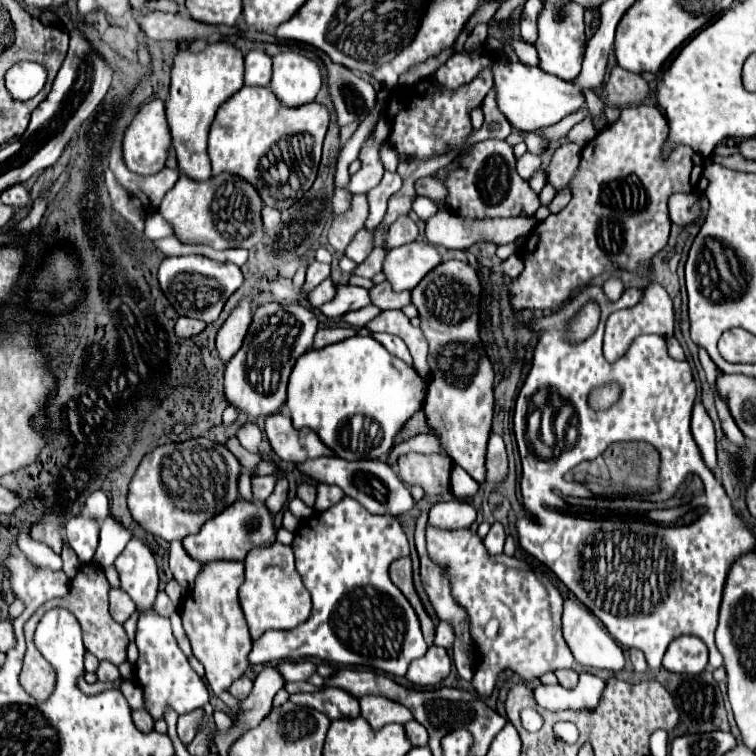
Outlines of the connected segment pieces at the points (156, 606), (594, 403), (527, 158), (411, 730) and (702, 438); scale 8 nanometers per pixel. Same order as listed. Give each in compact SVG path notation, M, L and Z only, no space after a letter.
M159 591L159 593L157 593L157 599L155 599L155 603L153 603L153 611L159 613L161 617L169 617L169 615L175 611L175 607L173 607L171 599L165 595L165 591Z
M601 387L601 391L593 391L591 399L589 399L589 405L593 409L605 409L609 407L613 401L617 401L617 387Z
M525 153L519 161L517 161L517 173L529 181L539 169L543 167L543 159L539 155L531 155L531 153Z
M409 721L409 723L405 723L405 731L407 731L409 741L411 741L415 747L419 747L419 745L427 745L427 743L429 743L427 729L425 729L421 723L417 723L417 721Z
M697 403L693 407L693 417L691 417L691 431L693 437L701 449L701 455L707 463L709 469L715 469L717 465L717 457L715 457L715 429L713 423L705 411L705 407L701 403Z

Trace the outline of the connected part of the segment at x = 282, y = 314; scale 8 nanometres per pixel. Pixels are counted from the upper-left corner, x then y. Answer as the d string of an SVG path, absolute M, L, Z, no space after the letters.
M263 305L257 309L241 351L227 363L223 383L225 399L251 421L277 413L287 397L291 369L301 353L309 349L309 343L313 343L315 327L317 315L305 305Z

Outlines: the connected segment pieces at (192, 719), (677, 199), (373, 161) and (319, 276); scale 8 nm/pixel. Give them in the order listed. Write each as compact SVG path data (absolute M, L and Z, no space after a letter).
M197 709L189 715L181 715L177 723L177 735L183 741L183 745L189 745L193 741L193 735L197 733L197 719L203 717L203 709Z
M675 193L669 199L669 217L673 225L691 225L701 217L699 193Z
M367 137L359 153L359 161L361 161L361 169L355 175L351 175L351 181L349 181L349 191L353 195L365 195L379 185L383 177L383 163L379 159L379 143Z
M313 261L309 267L307 267L307 279L305 279L305 287L311 287L315 289L325 277L329 277L329 265L323 265L323 263L317 263Z

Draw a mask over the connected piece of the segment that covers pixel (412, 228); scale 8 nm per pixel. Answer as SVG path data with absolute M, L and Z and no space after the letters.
M399 217L387 231L385 251L391 251L391 249L407 245L407 243L413 243L413 241L417 241L417 237L419 237L417 225L409 217Z

